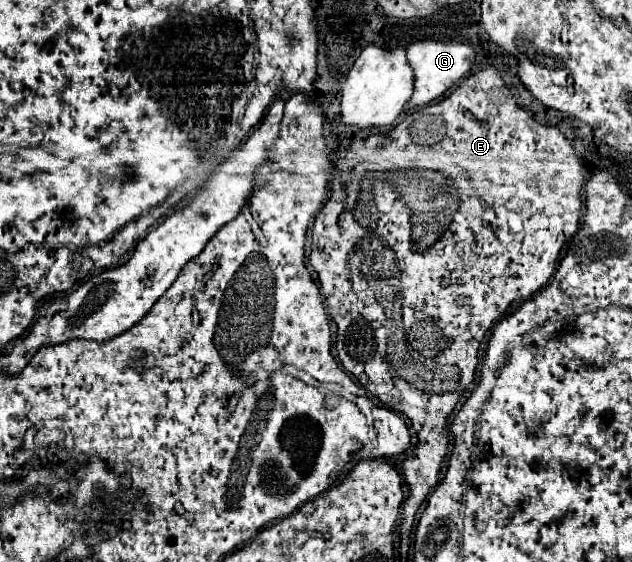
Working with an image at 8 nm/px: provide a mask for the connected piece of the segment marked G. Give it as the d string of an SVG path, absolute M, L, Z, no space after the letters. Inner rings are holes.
M415 41L407 47L407 59L415 71L415 91L405 109L415 109L431 103L465 77L475 63L475 49L469 41Z

